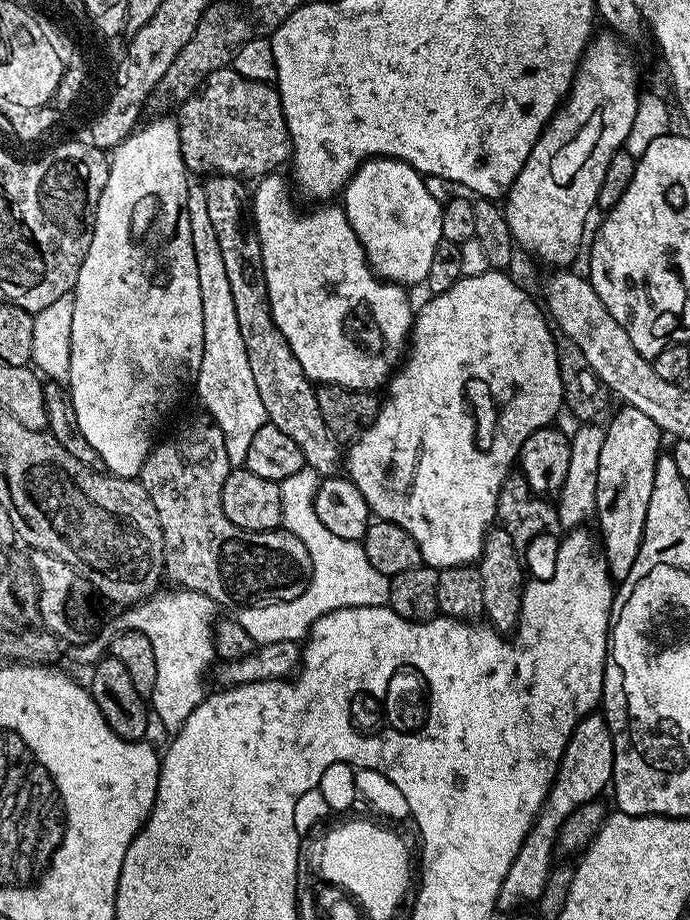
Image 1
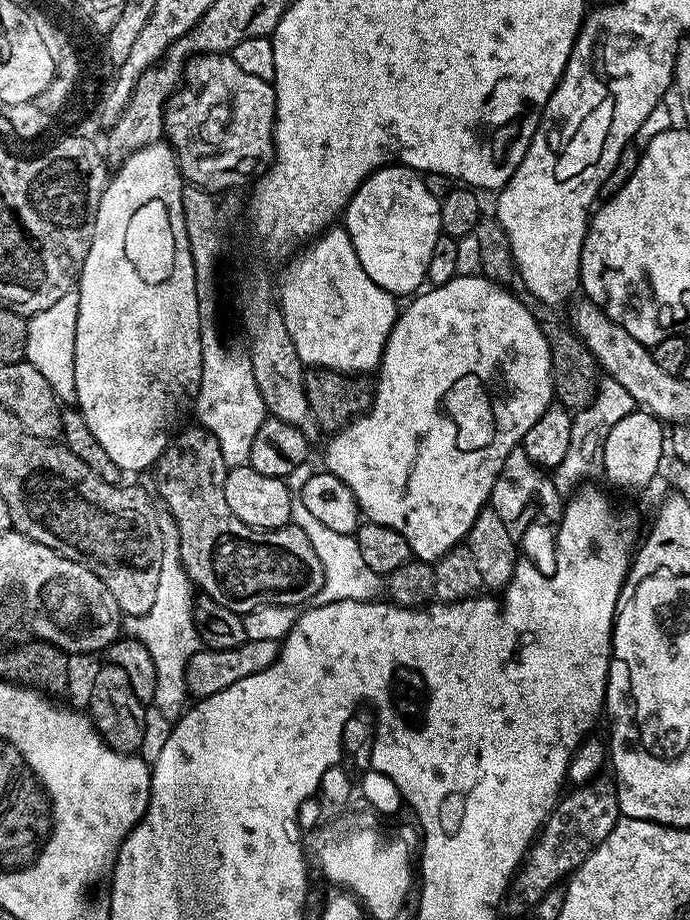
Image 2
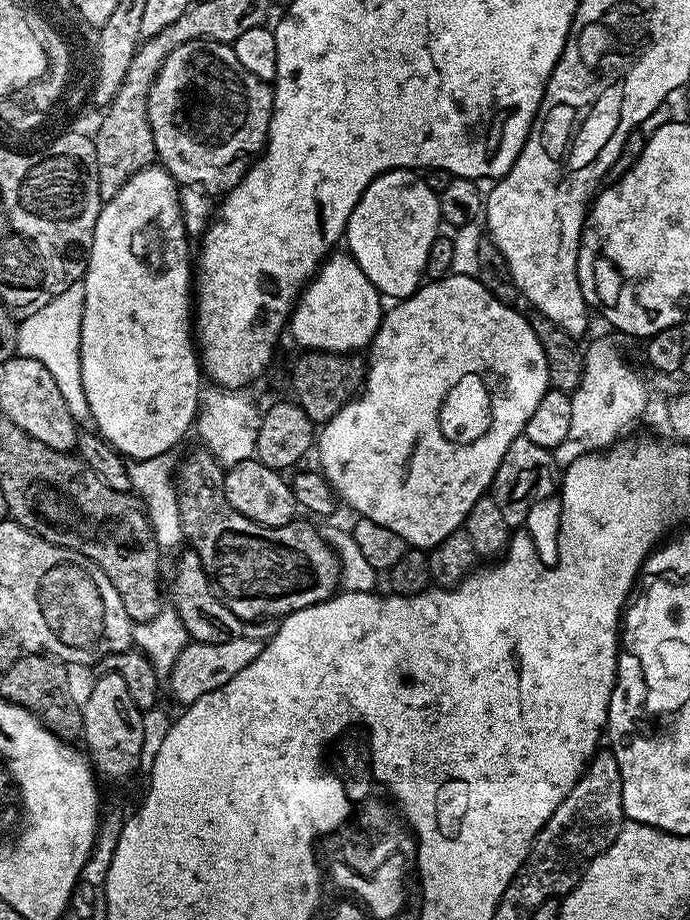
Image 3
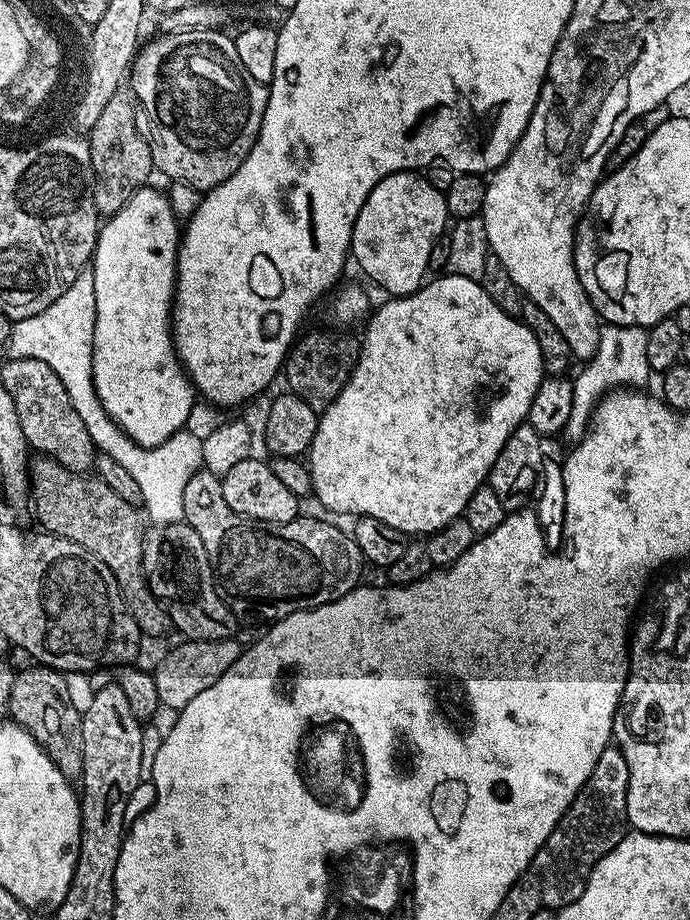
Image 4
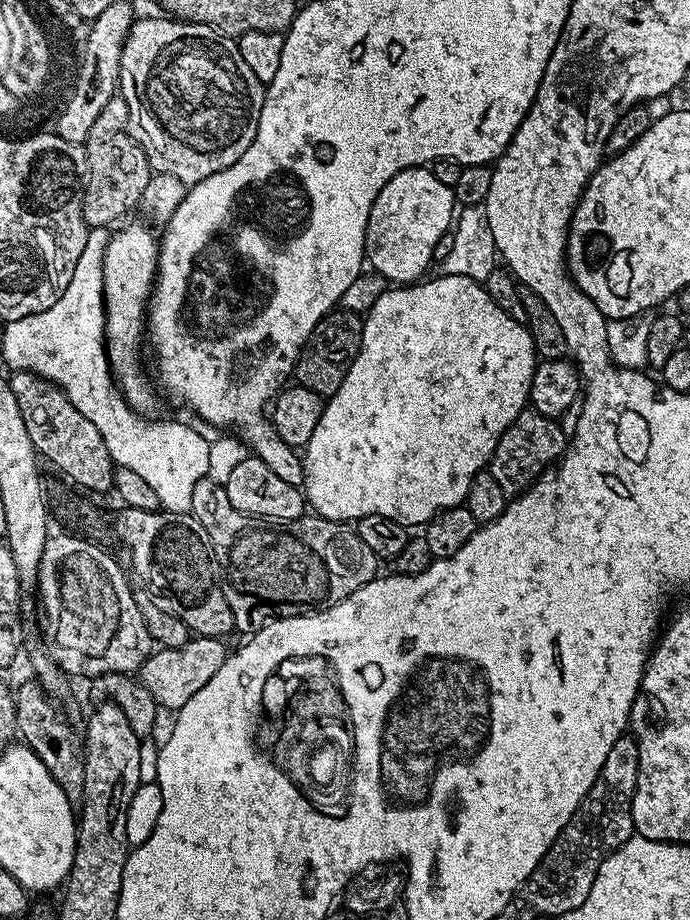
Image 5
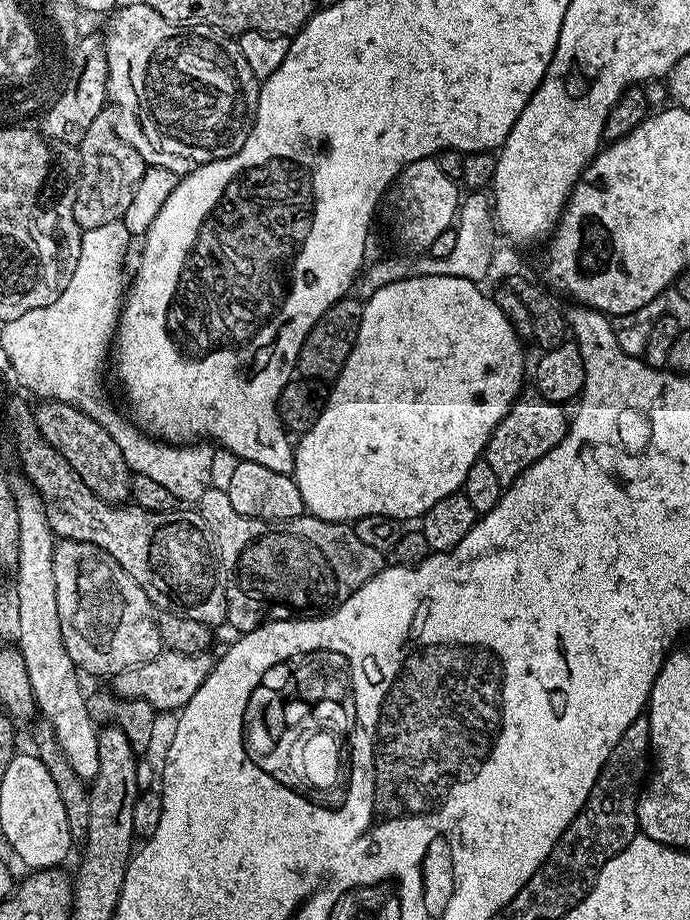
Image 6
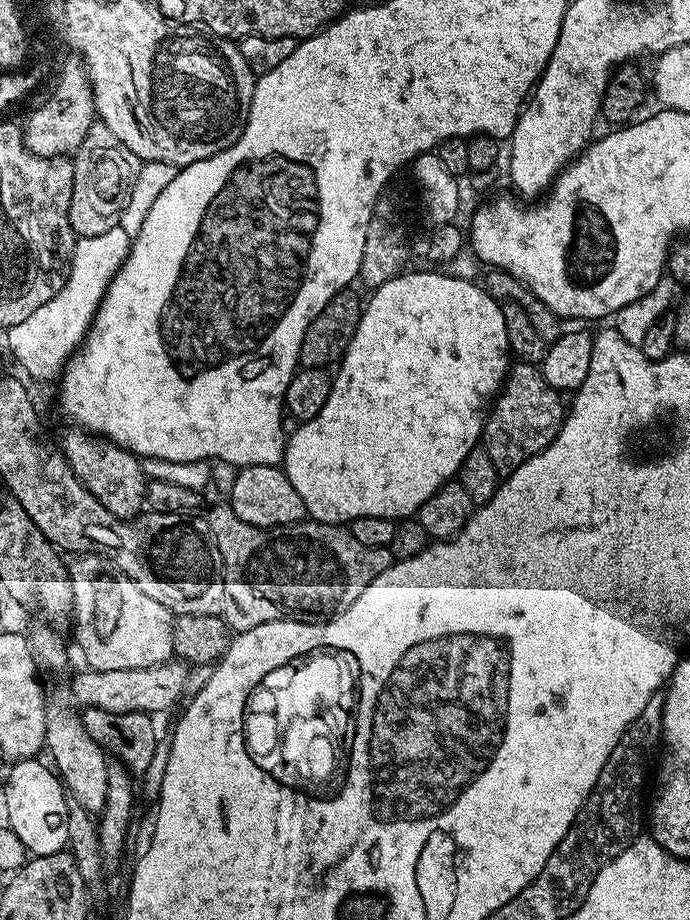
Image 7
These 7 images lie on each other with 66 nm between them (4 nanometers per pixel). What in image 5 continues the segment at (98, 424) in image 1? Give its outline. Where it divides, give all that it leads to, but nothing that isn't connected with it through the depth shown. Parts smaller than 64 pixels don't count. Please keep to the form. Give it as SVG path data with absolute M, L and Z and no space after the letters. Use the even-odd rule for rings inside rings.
M132 224L121 232L113 231L108 237L106 254L102 262L104 279L104 338L108 349L108 366L116 387L124 395L124 401L143 418L152 418L159 410L156 401L158 388L148 381L144 364L140 361L140 343L146 340L148 301L152 299L152 285L156 282L156 263L160 260L160 245L157 233Z

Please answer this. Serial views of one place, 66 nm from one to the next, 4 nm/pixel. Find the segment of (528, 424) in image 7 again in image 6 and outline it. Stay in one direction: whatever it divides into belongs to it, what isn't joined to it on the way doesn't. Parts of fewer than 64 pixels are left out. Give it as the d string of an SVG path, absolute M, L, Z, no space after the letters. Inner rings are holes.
M539 394L521 395L512 403L512 409L498 422L494 434L484 447L482 459L490 464L504 486L512 484L527 468L534 466L538 458L542 458L554 446L562 442L568 432L569 413L561 405L545 400Z

